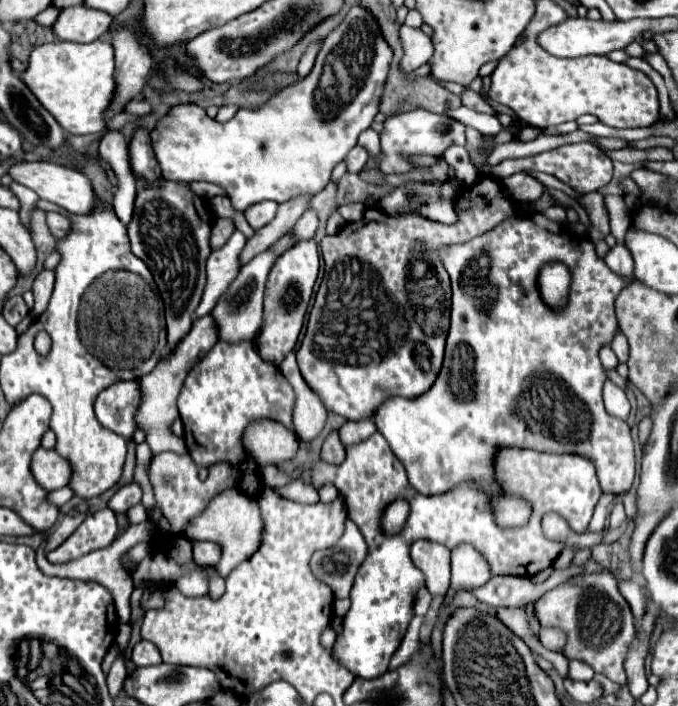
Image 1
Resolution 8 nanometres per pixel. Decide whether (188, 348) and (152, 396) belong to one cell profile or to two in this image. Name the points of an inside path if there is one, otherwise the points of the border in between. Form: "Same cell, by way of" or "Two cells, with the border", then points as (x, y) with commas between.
Same cell, by way of (166, 369)

